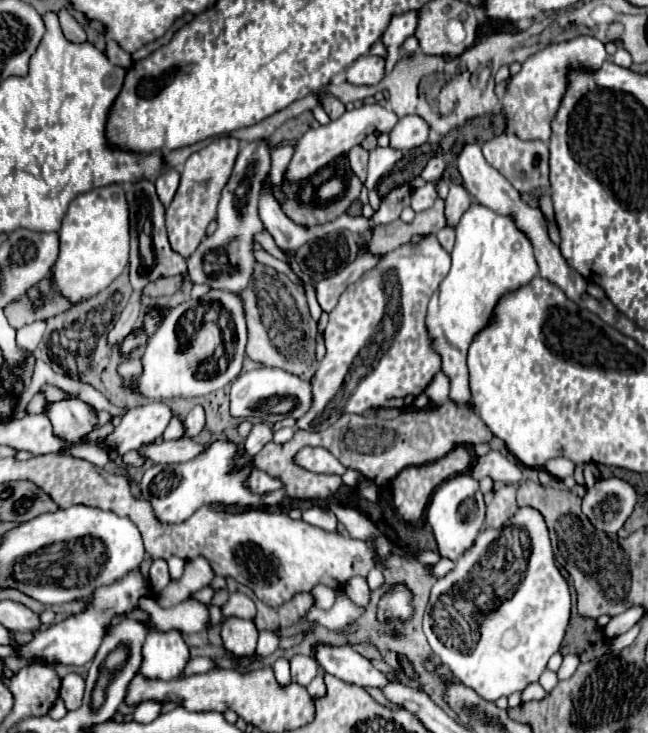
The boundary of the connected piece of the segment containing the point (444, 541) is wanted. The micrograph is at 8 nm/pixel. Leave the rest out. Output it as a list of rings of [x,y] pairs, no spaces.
[[[456,475],[454,479],[446,479],[446,483],[442,483],[442,487],[438,487],[430,499],[426,521],[430,523],[438,541],[440,557],[456,561],[460,555],[464,555],[474,545],[484,525],[484,499],[478,489],[478,481],[470,475]]]

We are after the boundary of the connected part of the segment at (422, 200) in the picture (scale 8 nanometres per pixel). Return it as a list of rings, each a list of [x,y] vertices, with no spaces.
[[[428,181],[424,187],[412,193],[412,209],[426,211],[436,203],[436,199],[438,199],[438,181]]]

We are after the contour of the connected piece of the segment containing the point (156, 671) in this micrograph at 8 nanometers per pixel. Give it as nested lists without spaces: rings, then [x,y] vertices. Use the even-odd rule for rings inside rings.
[[[178,631],[154,633],[146,639],[142,675],[146,679],[176,679],[188,663],[188,645]]]

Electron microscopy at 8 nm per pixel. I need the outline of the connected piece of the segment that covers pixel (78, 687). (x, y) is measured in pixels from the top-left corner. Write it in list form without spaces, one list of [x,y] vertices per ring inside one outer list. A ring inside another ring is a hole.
[[[70,673],[62,679],[62,687],[60,687],[60,697],[66,705],[68,711],[80,709],[82,699],[84,699],[84,679],[76,673]]]

